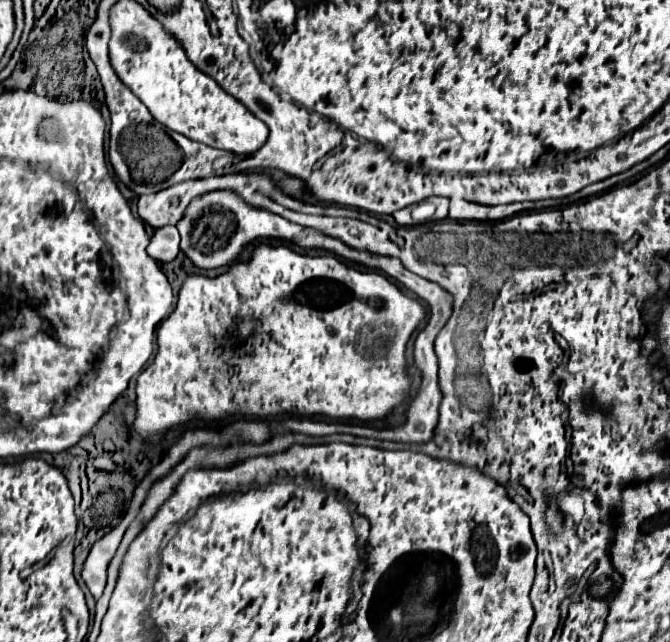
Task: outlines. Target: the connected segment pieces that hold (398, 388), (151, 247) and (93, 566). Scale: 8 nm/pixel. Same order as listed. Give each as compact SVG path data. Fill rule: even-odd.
M259 243L255 245L251 259L241 261L231 265L223 275L215 279L203 279L201 275L189 273L189 277L183 281L181 291L179 291L179 301L175 311L167 317L167 321L161 323L159 331L159 351L153 363L137 377L137 417L133 421L135 433L141 437L141 441L157 447L165 439L165 435L175 427L175 425L187 425L191 421L215 421L225 415L247 415L259 418L275 416L279 413L289 412L299 416L327 415L332 419L357 419L357 421L375 421L383 419L387 413L391 413L397 405L401 405L411 391L411 375L407 371L407 341L419 327L419 323L427 317L425 307L401 293L397 285L393 285L385 275L375 273L375 271L357 271L349 269L343 261L339 261L333 255L297 255L285 245L269 245L269 243ZM239 297L245 297L245 305L239 301ZM257 319L262 321L262 325L257 324ZM235 325L237 329L244 328L244 342L236 342L231 350L222 349L222 340L231 338L229 328Z
M173 225L155 229L147 245L147 255L155 261L173 261L179 253L179 231Z
M125 513L125 517L121 519L121 523L111 533L107 533L103 539L99 539L93 545L89 557L87 557L85 565L83 565L85 585L87 585L87 589L91 591L91 595L95 599L99 599L103 595L103 589L105 589L105 583L107 583L107 567L109 567L109 561L113 559L113 555L115 555L121 539L123 539L127 527L131 525L131 521L133 519L129 519L127 513Z

